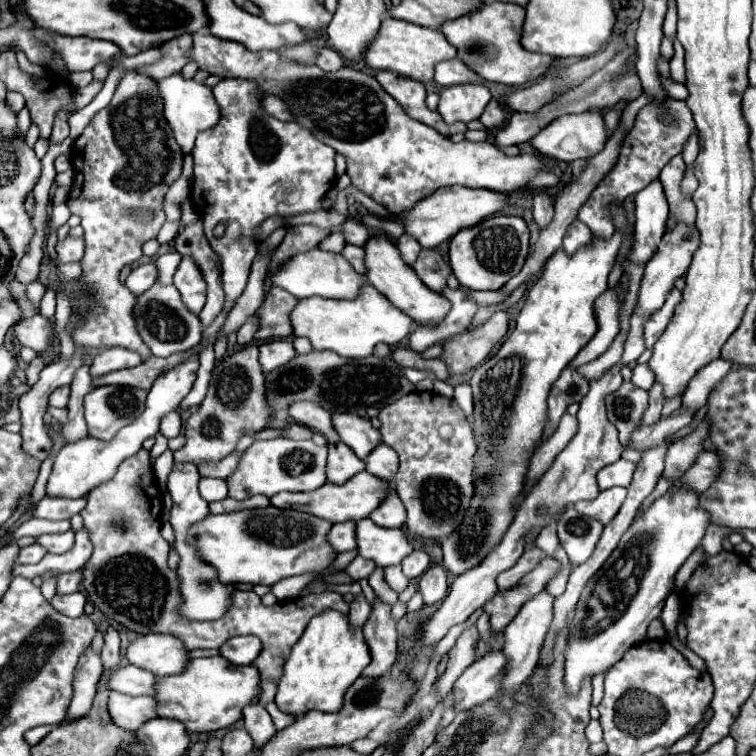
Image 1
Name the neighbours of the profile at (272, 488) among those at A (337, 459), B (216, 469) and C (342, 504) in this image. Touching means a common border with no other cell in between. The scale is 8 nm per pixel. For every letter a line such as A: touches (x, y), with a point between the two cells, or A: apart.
A: touches (325, 463)
B: touches (236, 466)
C: touches (298, 491)

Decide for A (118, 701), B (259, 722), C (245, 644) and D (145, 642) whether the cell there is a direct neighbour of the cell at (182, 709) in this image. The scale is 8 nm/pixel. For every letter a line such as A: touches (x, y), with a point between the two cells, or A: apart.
A: touches (155, 706)
B: touches (247, 705)
C: touches (234, 663)
D: touches (177, 673)

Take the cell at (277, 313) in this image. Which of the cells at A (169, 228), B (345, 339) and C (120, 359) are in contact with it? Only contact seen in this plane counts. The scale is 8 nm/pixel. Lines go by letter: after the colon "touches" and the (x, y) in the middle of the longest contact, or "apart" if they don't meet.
A: apart
B: touches (290, 318)
C: apart

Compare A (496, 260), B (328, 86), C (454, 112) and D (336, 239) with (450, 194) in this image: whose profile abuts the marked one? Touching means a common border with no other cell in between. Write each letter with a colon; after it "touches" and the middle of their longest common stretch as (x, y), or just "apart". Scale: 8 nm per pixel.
A: touches (473, 225)
B: touches (451, 185)
C: apart
D: apart

